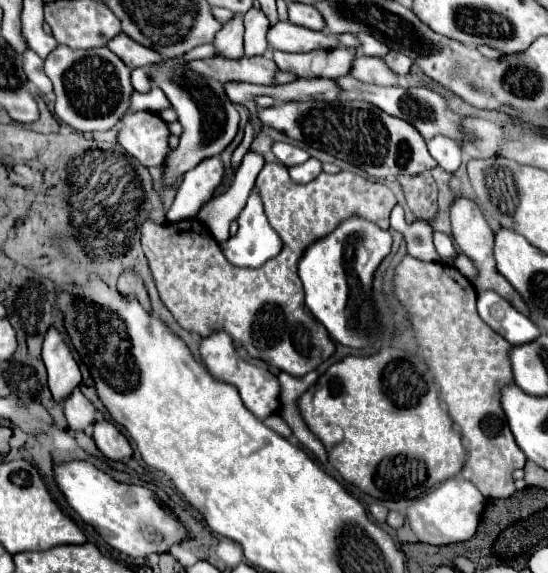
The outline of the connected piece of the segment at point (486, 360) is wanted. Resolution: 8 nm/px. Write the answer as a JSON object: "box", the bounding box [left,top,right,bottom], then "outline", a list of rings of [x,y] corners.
{"box":[392,256,526,498],"outline":[[[404,256],[394,270],[392,288],[408,314],[418,350],[432,370],[448,414],[458,426],[468,450],[462,476],[472,480],[486,498],[512,496],[516,492],[512,472],[526,464],[526,456],[512,440],[504,412],[498,406],[500,386],[512,382],[508,364],[508,348],[512,346],[480,320],[472,282],[444,262],[424,262]]]}

